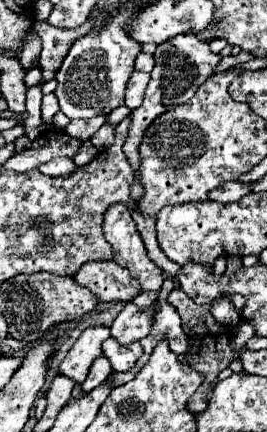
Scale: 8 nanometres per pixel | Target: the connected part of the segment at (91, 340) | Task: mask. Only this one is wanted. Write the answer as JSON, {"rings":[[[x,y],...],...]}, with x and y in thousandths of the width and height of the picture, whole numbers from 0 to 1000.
{"rings":[[[404,757],[322,762],[285,785],[270,808],[240,826],[240,836],[225,840],[217,863],[262,873],[277,882],[277,896],[300,896],[307,882],[322,877],[322,868],[330,868],[330,854],[337,854],[345,836],[382,822],[382,789],[397,789],[404,780],[412,780]]]}

